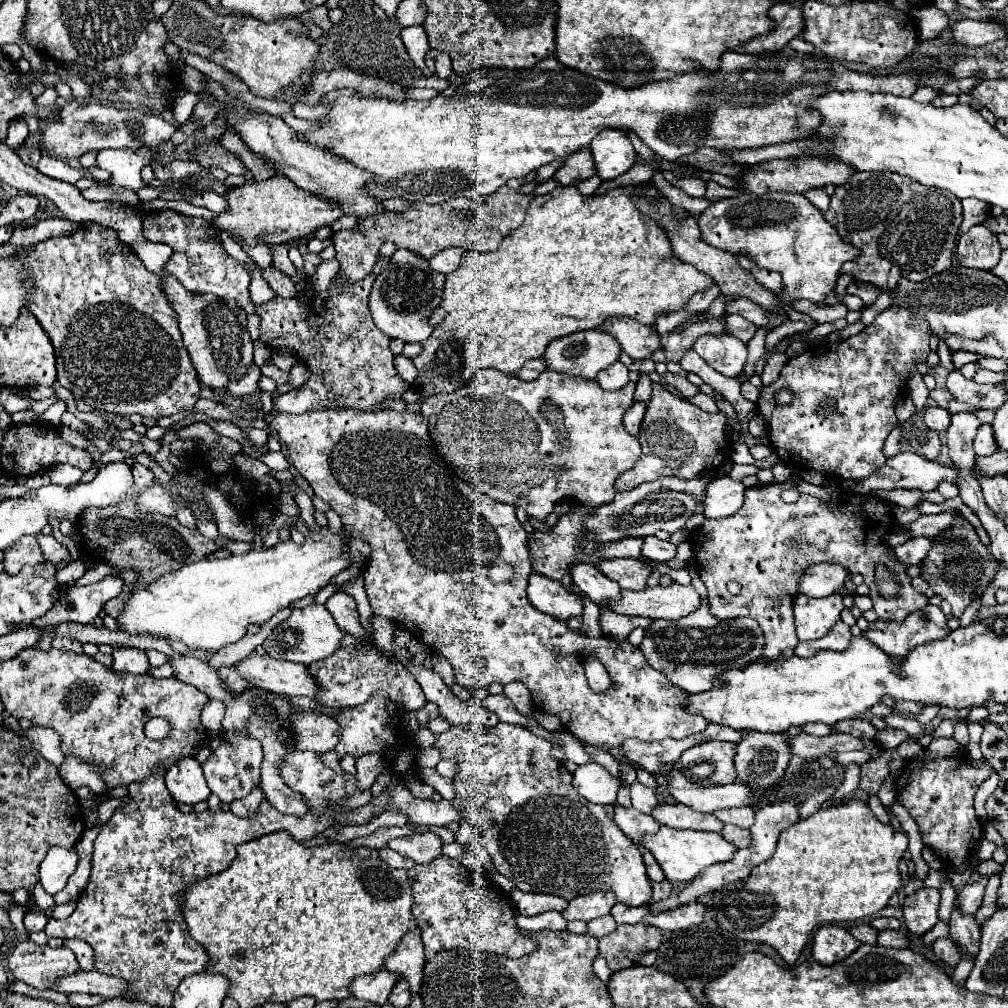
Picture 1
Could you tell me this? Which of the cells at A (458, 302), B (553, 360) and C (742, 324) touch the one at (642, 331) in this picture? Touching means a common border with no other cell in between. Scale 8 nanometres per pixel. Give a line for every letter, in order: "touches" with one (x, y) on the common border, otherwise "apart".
A: touches (627, 317)
B: touches (613, 337)
C: apart

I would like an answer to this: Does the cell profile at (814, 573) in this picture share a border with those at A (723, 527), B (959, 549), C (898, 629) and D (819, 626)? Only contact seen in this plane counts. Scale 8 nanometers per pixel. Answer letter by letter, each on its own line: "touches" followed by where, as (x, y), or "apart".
A: touches (820, 563)
B: apart
C: apart
D: touches (818, 597)

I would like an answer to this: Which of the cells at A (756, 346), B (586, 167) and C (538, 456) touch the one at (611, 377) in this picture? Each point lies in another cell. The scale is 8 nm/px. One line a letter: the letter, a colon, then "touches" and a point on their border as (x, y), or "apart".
A: apart
B: apart
C: touches (608, 389)

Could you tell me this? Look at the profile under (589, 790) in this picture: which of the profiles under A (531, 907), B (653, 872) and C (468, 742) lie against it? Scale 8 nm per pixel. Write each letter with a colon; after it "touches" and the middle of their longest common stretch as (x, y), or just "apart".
A: apart
B: apart
C: touches (585, 797)

